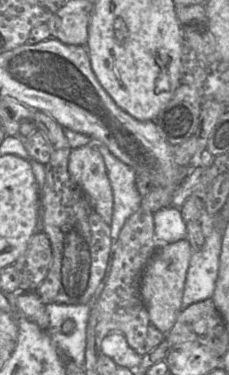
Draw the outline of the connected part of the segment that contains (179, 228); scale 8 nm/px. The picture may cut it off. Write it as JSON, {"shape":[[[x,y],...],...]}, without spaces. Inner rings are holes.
{"shape":[[[173,206],[162,208],[154,213],[153,219],[157,248],[186,238],[186,222],[179,208]]]}

